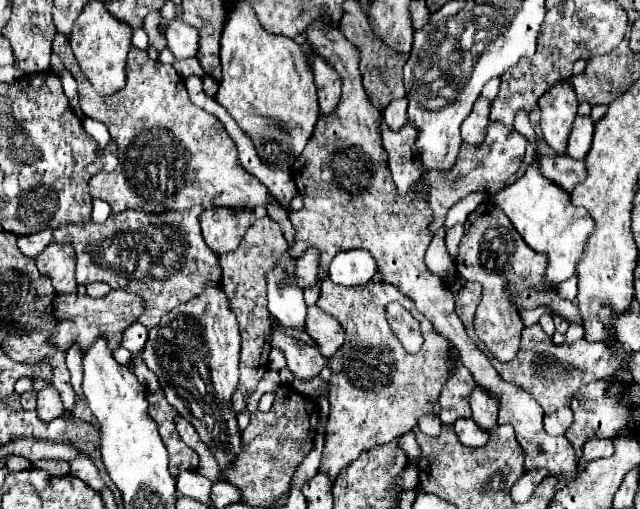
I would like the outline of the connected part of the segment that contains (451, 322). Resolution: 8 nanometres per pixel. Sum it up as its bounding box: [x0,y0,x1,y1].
[289,18,581,480]

